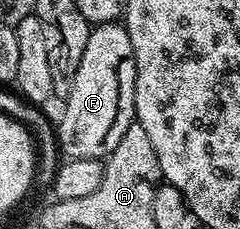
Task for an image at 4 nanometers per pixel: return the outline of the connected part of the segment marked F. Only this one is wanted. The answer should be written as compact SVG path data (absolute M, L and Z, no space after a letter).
M120 21L108 22L102 26L94 26L87 36L87 48L83 48L83 60L79 60L79 72L75 72L75 80L71 84L71 92L63 100L65 111L61 114L61 123L56 123L57 144L60 153L66 159L96 158L104 160L123 140L123 132L134 122L135 115L135 52L131 48L131 36L127 36L124 25Z

